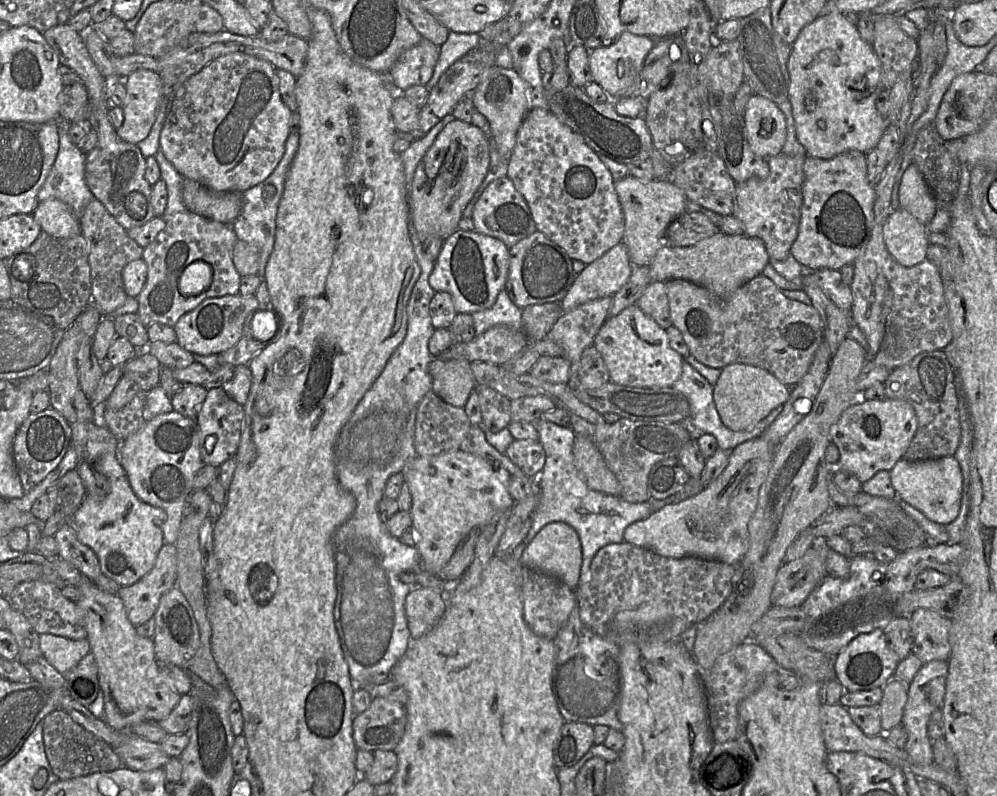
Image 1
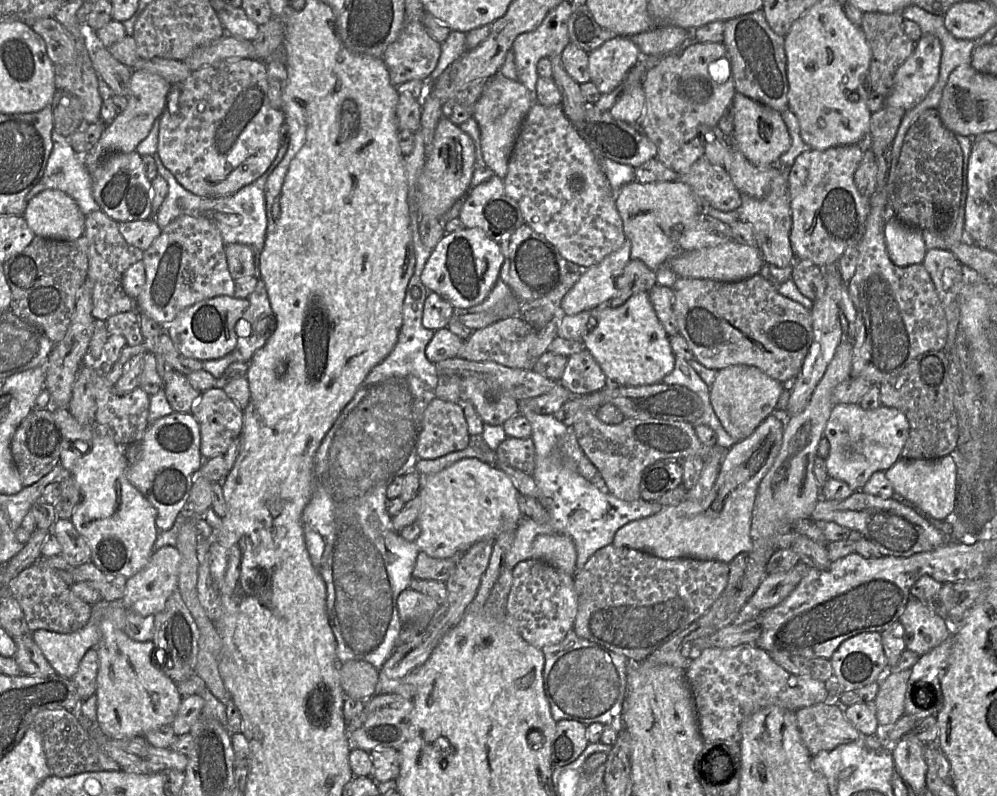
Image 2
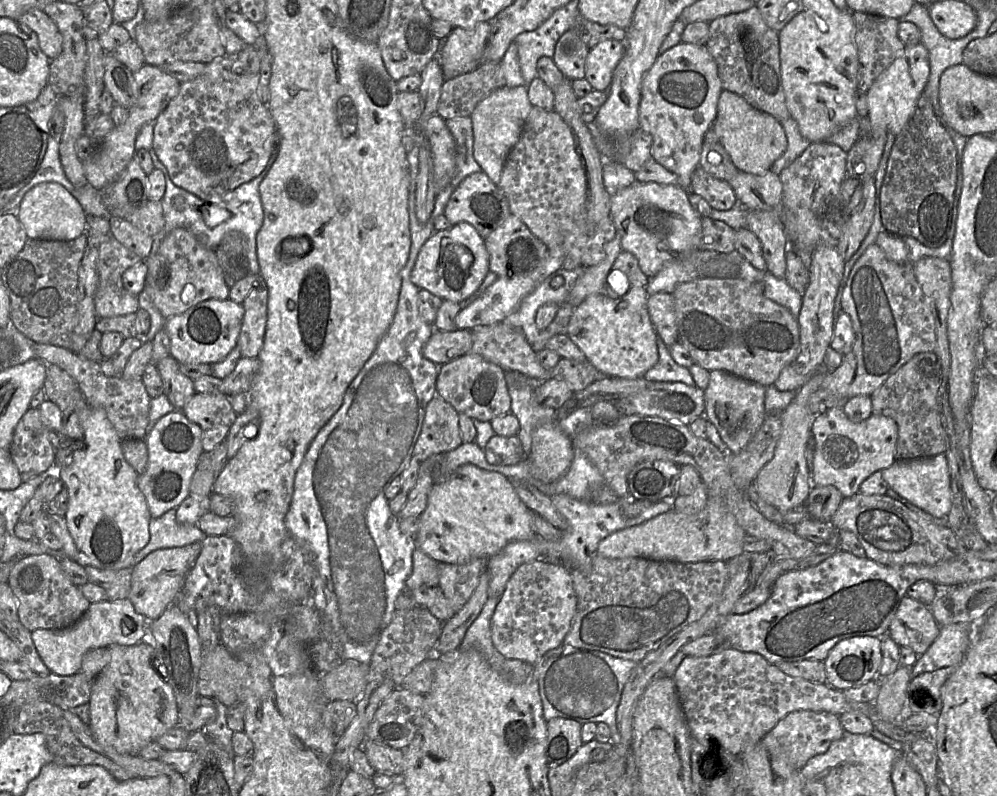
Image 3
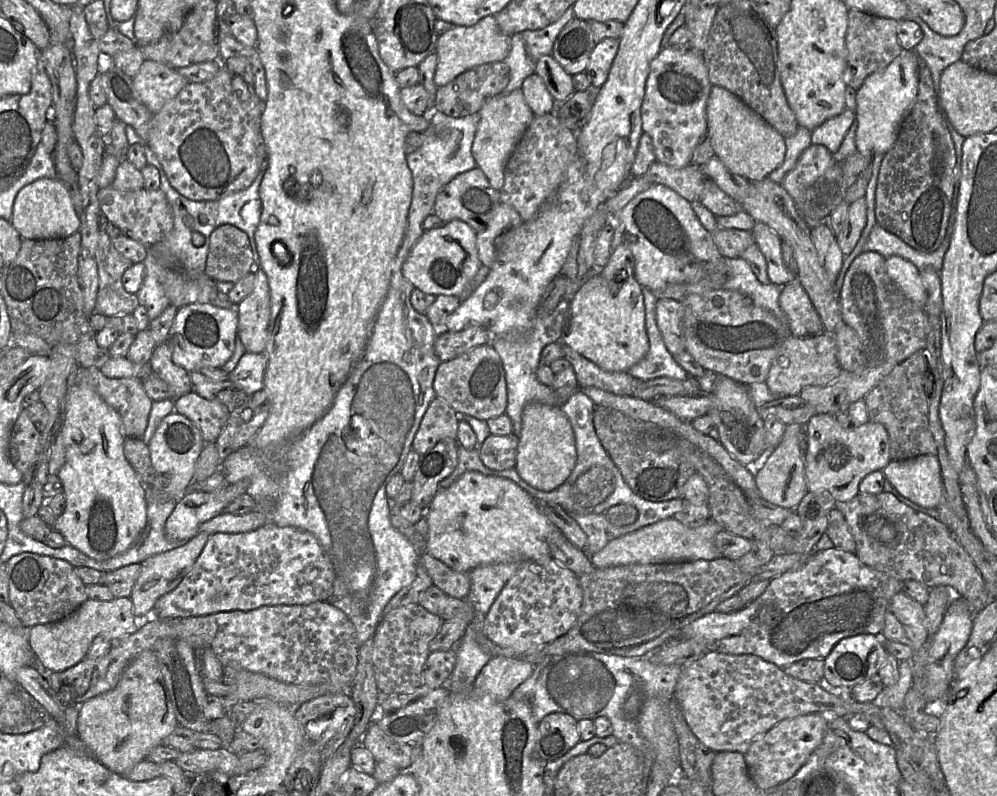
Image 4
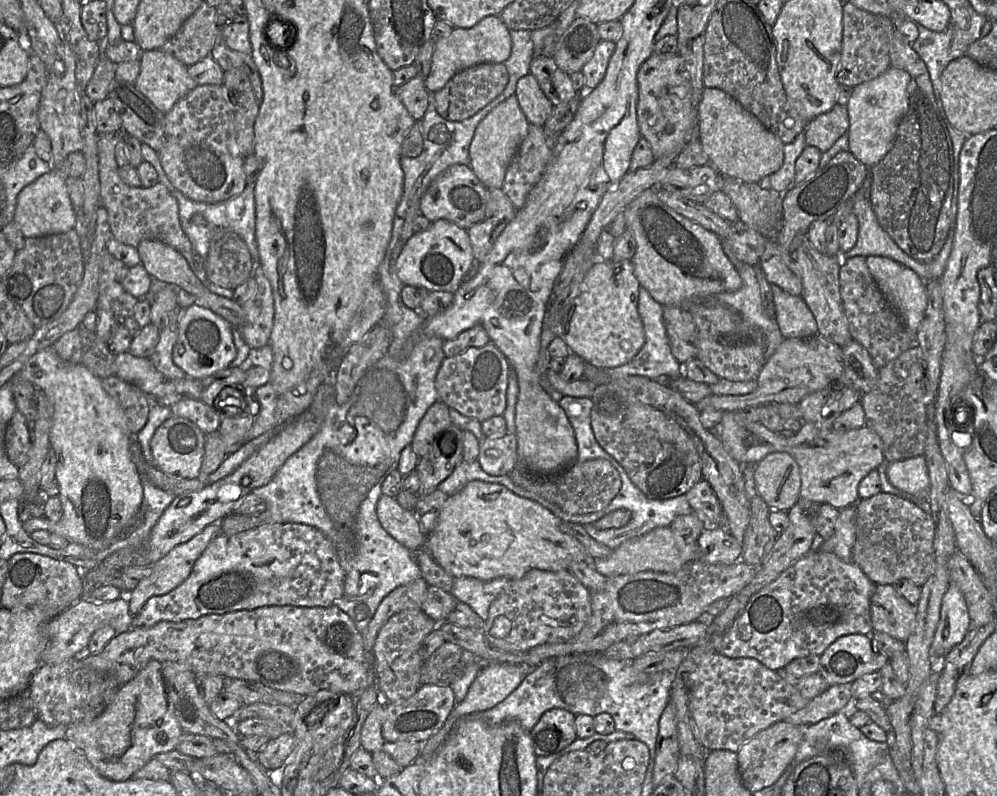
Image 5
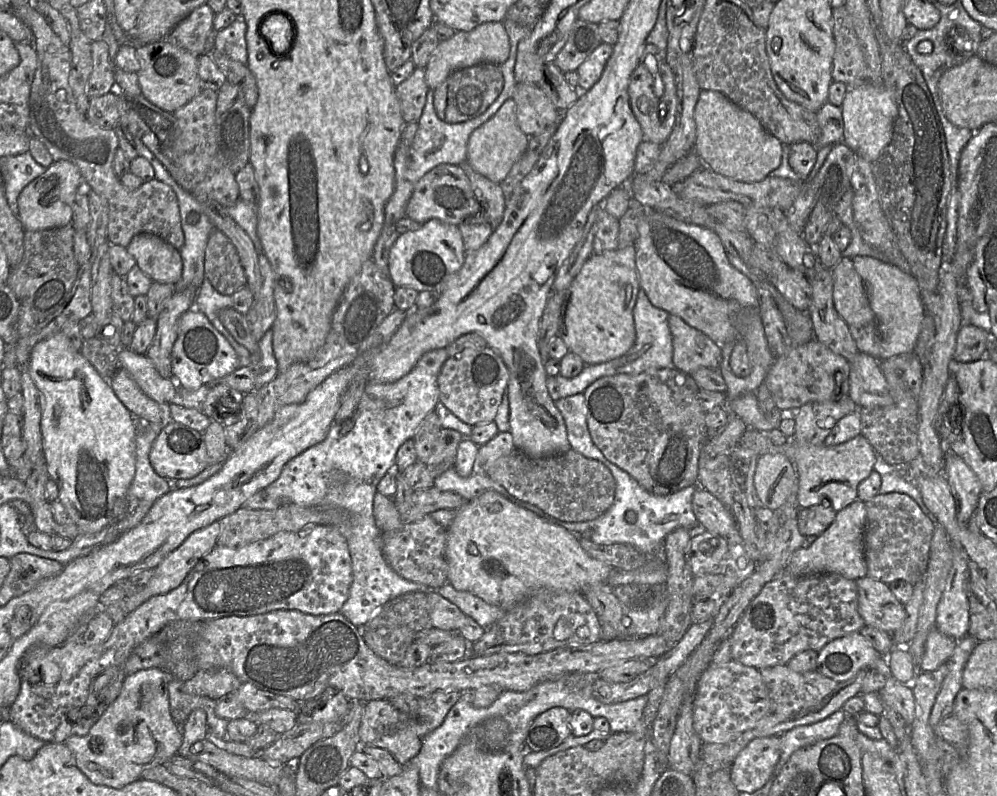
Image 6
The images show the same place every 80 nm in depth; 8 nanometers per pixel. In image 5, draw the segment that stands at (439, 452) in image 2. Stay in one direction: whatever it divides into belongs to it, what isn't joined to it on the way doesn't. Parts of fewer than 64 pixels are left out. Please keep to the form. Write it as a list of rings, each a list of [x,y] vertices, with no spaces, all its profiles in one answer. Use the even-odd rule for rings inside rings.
[[[437,400],[419,421],[410,443],[418,458],[425,456],[430,451],[436,435],[450,425],[452,424],[449,407]]]

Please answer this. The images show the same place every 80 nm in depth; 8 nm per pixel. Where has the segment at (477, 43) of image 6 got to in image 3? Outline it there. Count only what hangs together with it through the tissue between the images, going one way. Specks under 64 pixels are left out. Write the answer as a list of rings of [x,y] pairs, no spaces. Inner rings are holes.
[[[478,22],[471,29],[452,28],[449,35],[441,40],[437,56],[445,80],[470,72],[483,63],[483,52],[490,34],[490,22]]]

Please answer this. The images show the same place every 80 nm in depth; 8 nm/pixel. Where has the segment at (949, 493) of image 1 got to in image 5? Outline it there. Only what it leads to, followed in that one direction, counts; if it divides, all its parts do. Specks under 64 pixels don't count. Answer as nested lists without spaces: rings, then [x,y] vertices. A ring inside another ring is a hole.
[[[923,455],[889,462],[887,476],[890,483],[904,493],[929,499],[930,478]]]

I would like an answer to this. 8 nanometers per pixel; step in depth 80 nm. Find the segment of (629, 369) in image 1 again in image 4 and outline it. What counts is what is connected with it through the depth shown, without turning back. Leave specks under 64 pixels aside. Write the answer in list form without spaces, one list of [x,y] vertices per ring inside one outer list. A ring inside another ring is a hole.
[[[626,270],[624,277],[619,271],[613,281],[619,283],[612,291],[608,281],[595,273],[585,280],[570,301],[561,341],[599,368],[611,372],[627,372],[641,361],[649,350],[649,339],[645,325],[645,306],[642,286],[634,272]]]

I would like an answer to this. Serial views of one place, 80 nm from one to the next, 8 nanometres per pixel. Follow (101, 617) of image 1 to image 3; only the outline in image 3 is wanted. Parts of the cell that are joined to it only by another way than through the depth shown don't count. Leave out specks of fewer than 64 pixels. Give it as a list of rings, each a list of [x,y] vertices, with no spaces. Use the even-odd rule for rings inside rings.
[[[143,640],[134,645],[109,646],[110,661],[94,679],[89,706],[89,728],[96,739],[120,753],[138,752],[178,724],[178,706],[171,686],[153,666],[156,650]]]

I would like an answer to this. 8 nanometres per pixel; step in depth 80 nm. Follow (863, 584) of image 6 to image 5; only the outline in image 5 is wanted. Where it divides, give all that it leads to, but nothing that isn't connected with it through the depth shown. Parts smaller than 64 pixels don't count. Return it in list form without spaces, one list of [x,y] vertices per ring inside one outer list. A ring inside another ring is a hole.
[[[876,585],[871,597],[870,614],[874,631],[899,641],[907,641],[916,627],[916,606],[910,604],[893,585]]]

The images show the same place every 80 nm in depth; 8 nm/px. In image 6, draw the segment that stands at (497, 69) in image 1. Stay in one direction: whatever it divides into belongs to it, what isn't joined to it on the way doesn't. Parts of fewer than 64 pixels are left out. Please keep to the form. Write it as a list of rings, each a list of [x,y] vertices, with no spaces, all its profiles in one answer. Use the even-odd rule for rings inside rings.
[[[506,99],[493,116],[471,133],[467,146],[467,162],[474,171],[500,184],[527,150],[529,138],[517,124],[514,100]]]

